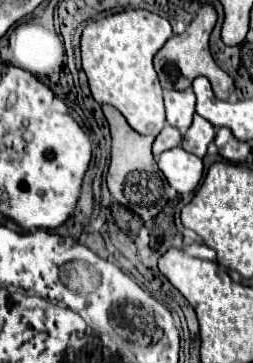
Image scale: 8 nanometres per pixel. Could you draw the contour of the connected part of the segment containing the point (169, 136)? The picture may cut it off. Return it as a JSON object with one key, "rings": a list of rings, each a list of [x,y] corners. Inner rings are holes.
{"rings":[[[166,125],[166,127],[158,133],[158,137],[154,139],[154,143],[152,143],[152,153],[154,153],[154,157],[158,157],[160,153],[164,153],[164,151],[168,151],[168,149],[178,147],[180,143],[182,143],[182,135],[180,135],[172,125]]]}

